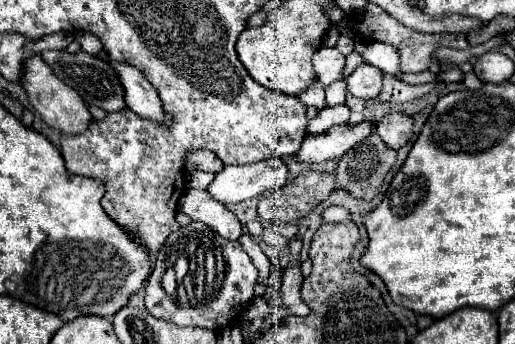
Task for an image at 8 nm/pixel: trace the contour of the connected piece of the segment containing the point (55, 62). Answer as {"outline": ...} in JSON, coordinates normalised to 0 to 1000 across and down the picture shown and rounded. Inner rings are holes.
{"outline":[[[93,145],[82,157],[82,174],[105,203],[105,215],[132,250],[140,250],[167,302],[198,314],[202,326],[237,326],[245,320],[245,297],[241,297],[241,250],[229,227],[229,209],[194,163],[179,163],[171,151],[148,151],[136,157],[128,145]]]}

